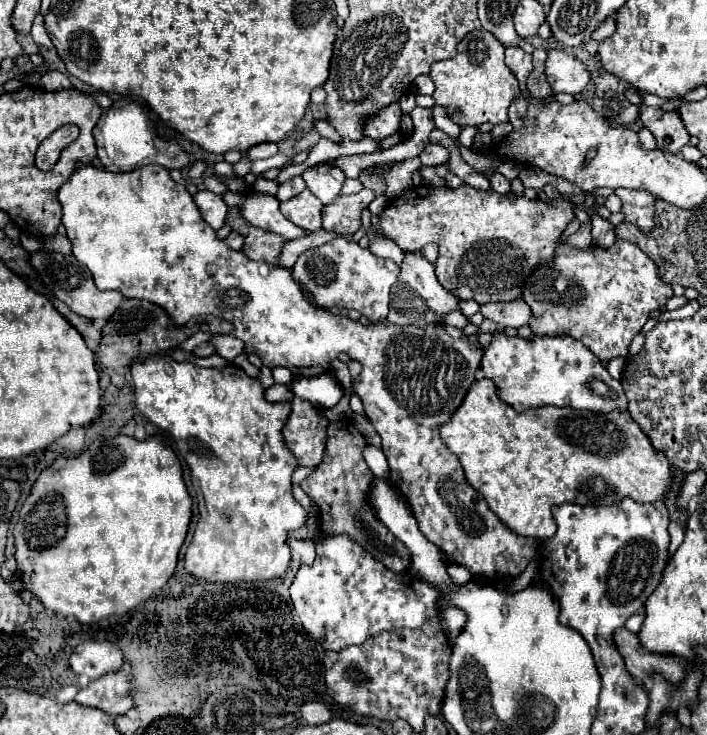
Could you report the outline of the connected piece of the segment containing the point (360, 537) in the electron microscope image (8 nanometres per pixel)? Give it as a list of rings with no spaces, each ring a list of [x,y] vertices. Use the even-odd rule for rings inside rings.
[[[345,421],[331,423],[327,429],[323,461],[311,477],[301,481],[301,489],[321,507],[323,535],[347,533],[349,537],[357,539],[357,543],[361,543],[363,547],[373,551],[375,559],[379,559],[387,569],[401,573],[411,567],[411,555],[403,543],[393,543],[395,541],[393,533],[375,517],[375,511],[367,503],[367,491],[375,477],[369,471],[369,467],[361,455],[365,445],[367,445],[367,441],[355,427],[347,425]],[[347,429],[353,429],[353,433]]]

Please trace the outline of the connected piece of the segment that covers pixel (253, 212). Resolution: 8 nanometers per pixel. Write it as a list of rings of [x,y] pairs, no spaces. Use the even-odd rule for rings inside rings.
[[[227,191],[223,195],[225,203],[231,209],[239,209],[243,219],[247,219],[249,225],[259,227],[259,229],[267,229],[273,231],[277,235],[283,235],[287,241],[297,239],[307,235],[303,229],[299,229],[297,225],[293,225],[291,221],[287,221],[281,211],[279,211],[279,201],[273,195],[265,195],[265,193],[231,193]]]

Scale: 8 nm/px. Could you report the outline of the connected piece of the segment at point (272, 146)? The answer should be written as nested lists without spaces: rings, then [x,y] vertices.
[[[259,143],[255,147],[251,147],[247,151],[247,157],[251,157],[251,161],[257,161],[257,159],[267,159],[271,155],[275,155],[279,149],[277,149],[277,143]]]

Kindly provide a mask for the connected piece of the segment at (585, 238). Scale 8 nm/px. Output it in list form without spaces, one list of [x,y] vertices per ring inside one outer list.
[[[589,217],[587,223],[583,223],[583,225],[579,227],[577,233],[573,233],[571,237],[567,237],[567,243],[575,245],[575,247],[581,247],[581,249],[591,245],[591,217]]]

